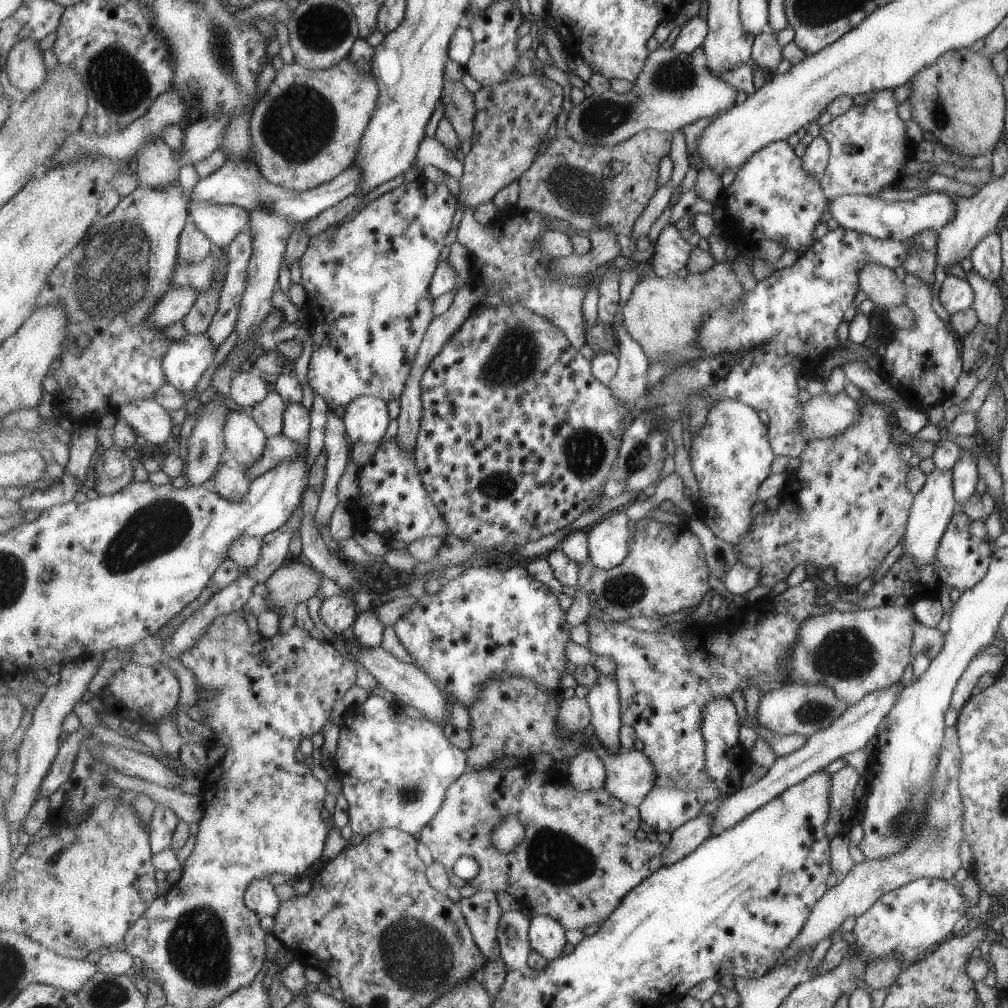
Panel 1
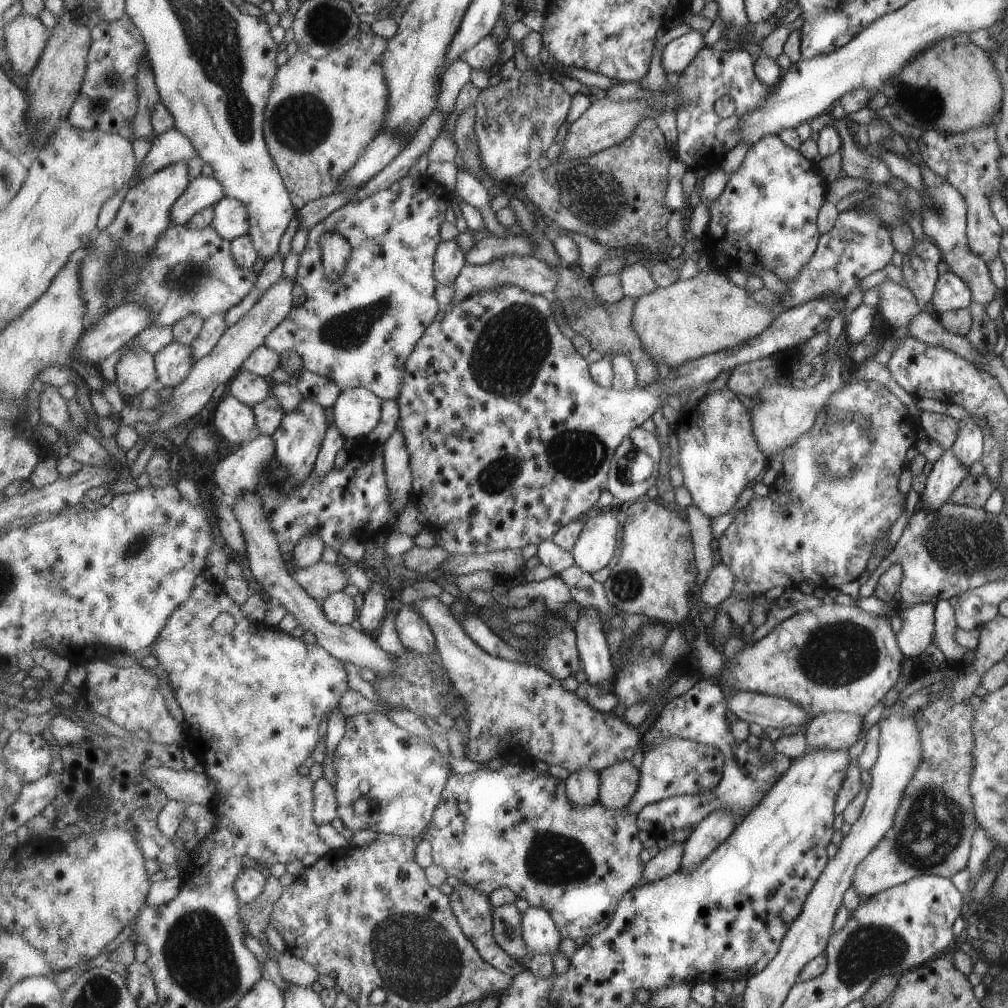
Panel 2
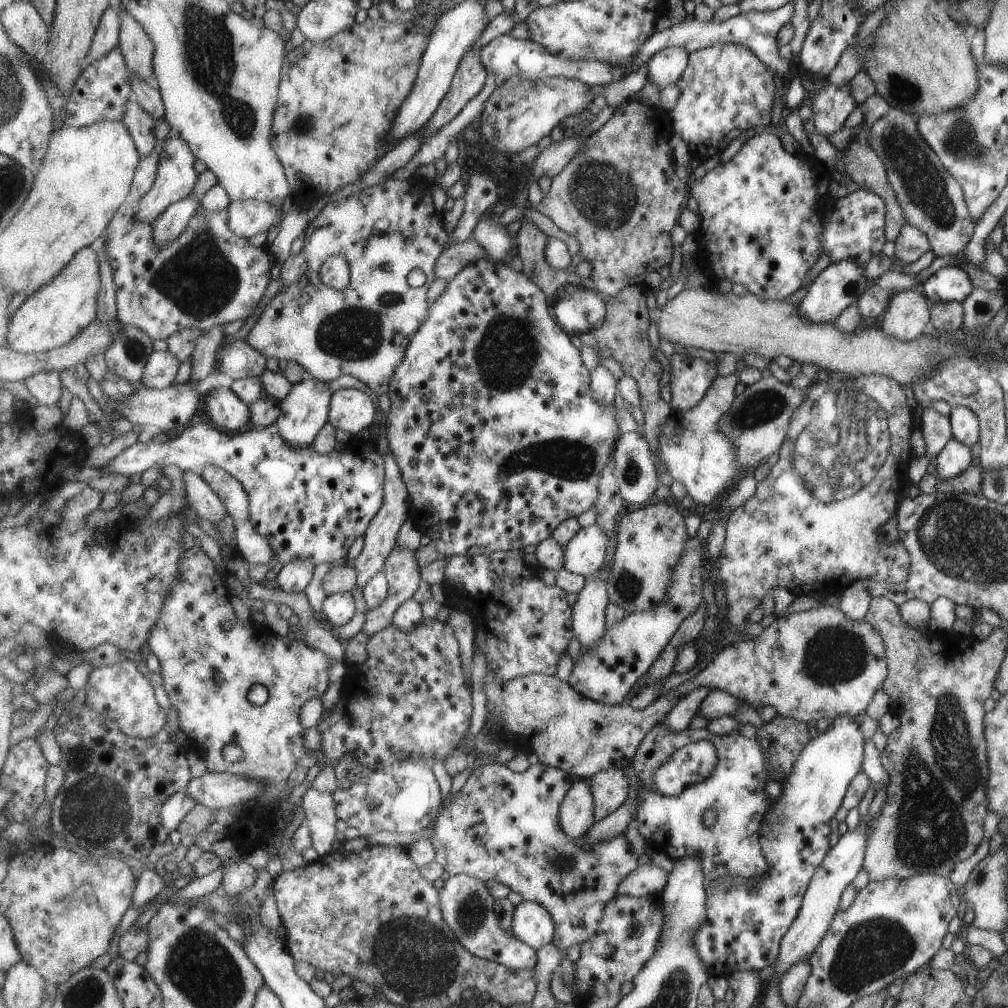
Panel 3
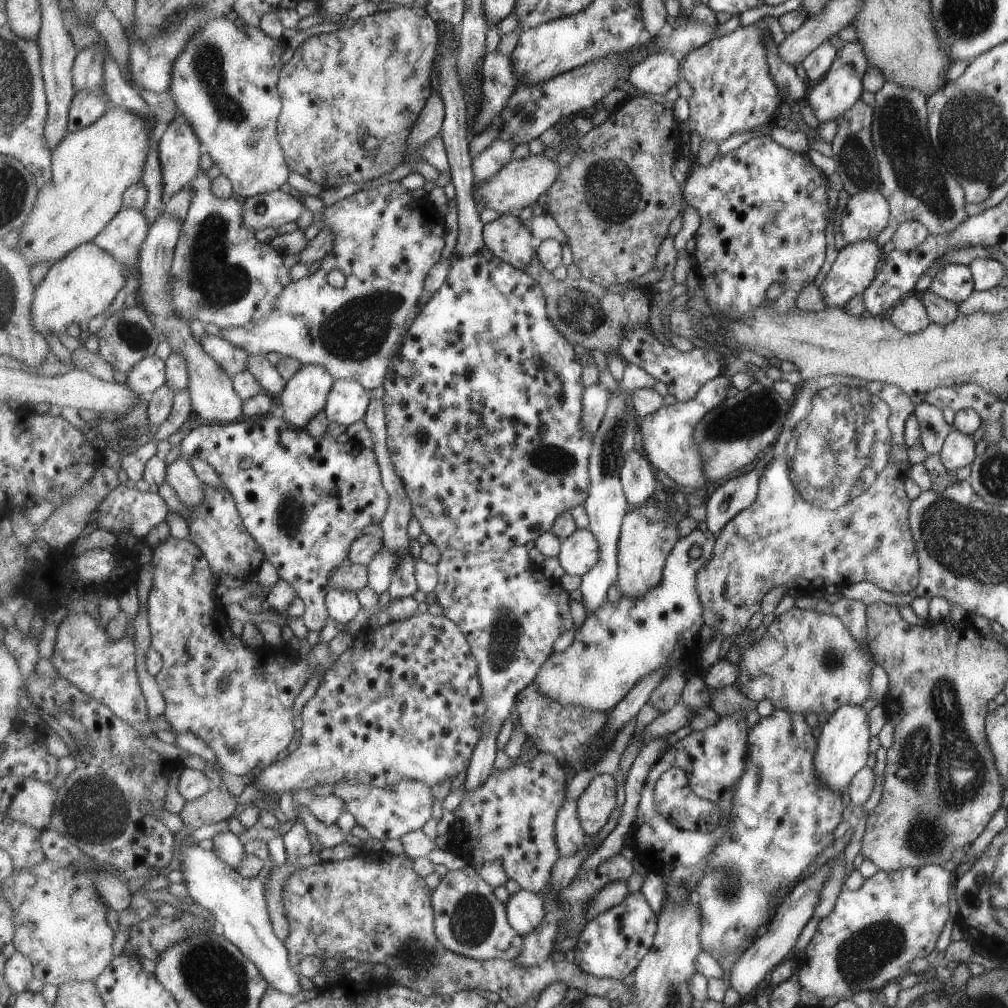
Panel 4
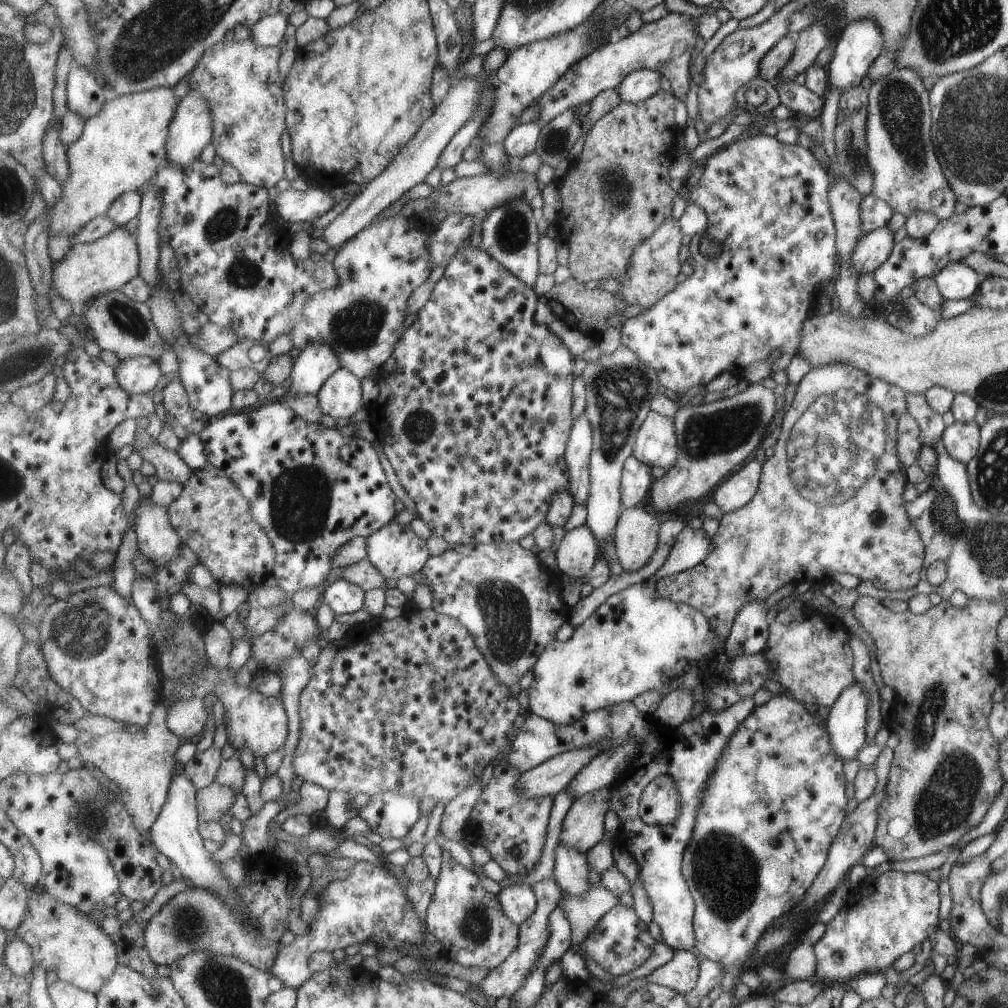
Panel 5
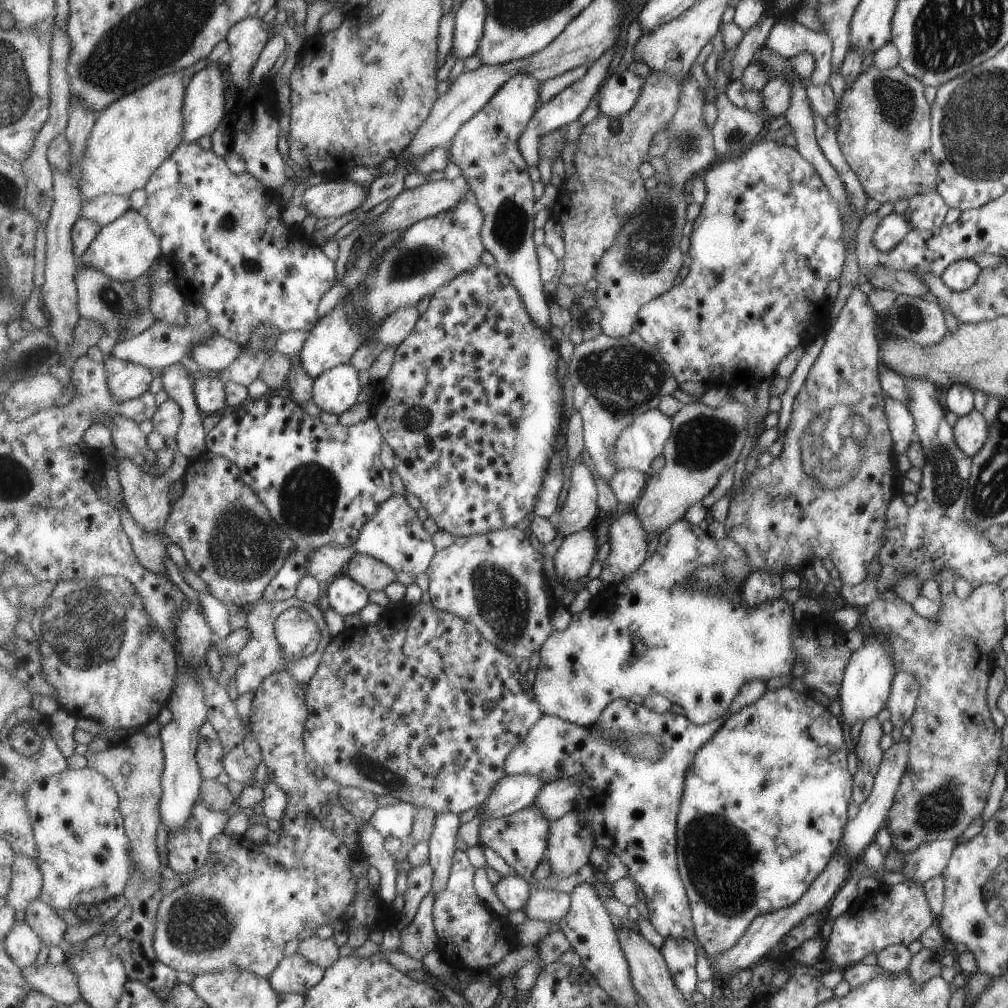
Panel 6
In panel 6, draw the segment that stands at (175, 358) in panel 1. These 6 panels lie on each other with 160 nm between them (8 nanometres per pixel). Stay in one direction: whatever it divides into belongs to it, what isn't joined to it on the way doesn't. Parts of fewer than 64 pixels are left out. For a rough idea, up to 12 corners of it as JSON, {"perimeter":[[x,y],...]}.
{"perimeter":[[107,357],[109,388],[119,402],[145,394],[148,366]]}

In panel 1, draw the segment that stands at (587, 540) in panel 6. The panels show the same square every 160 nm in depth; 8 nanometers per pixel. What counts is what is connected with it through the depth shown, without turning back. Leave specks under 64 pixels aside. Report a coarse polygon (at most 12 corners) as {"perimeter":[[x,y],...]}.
{"perimeter":[[625,511],[590,530],[590,564],[619,566],[634,544]]}

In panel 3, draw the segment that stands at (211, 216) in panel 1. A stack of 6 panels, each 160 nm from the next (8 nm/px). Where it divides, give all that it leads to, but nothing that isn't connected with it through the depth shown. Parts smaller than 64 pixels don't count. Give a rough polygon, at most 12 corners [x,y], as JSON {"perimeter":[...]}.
{"perimeter":[[283,199],[232,201],[231,230],[246,239],[281,225]]}

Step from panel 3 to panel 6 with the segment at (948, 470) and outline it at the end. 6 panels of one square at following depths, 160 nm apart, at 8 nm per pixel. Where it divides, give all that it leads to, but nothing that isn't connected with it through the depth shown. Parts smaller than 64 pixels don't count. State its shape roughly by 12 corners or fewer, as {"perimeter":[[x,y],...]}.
{"perimeter":[[975,409],[952,427],[957,446],[973,456],[987,438],[987,422]]}

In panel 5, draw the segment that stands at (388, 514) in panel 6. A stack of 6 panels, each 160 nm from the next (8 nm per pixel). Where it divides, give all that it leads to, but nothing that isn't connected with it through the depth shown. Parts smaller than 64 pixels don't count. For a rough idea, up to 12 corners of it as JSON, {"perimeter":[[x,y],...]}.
{"perimeter":[[395,519],[367,538],[368,558],[399,581],[429,561],[426,540]]}

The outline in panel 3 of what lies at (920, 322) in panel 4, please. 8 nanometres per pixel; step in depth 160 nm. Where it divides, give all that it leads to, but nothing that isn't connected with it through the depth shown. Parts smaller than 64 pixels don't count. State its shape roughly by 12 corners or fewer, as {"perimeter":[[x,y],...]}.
{"perimeter":[[918,288],[895,291],[880,329],[913,340],[930,324]]}

